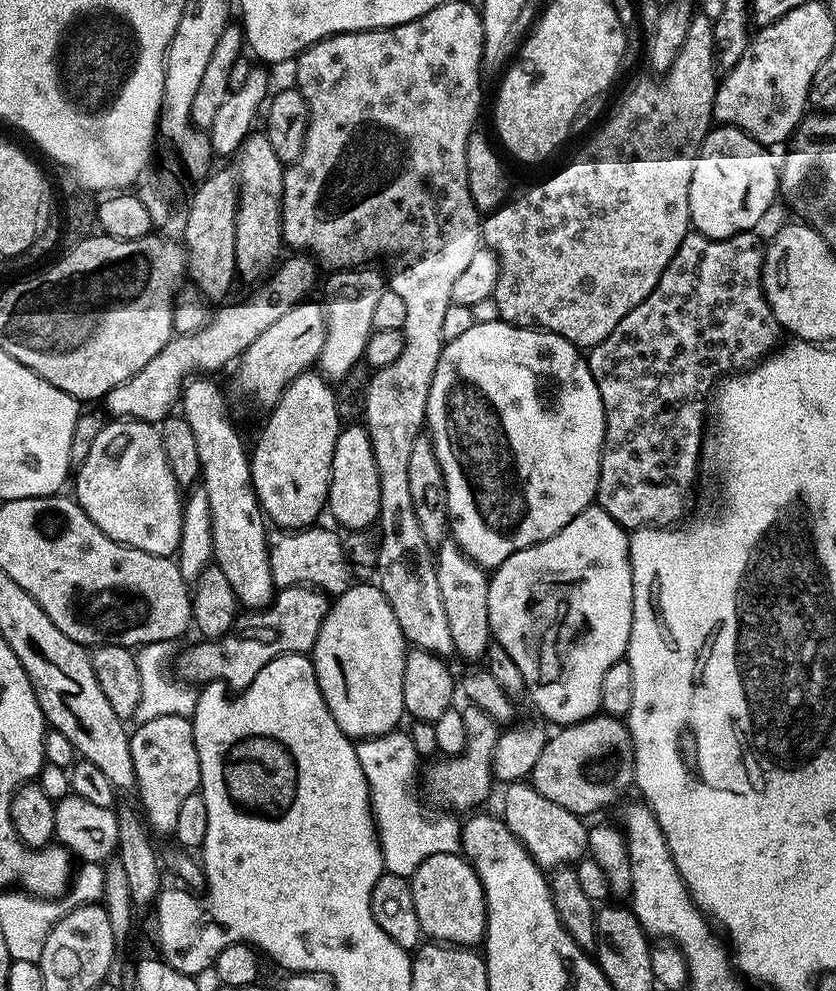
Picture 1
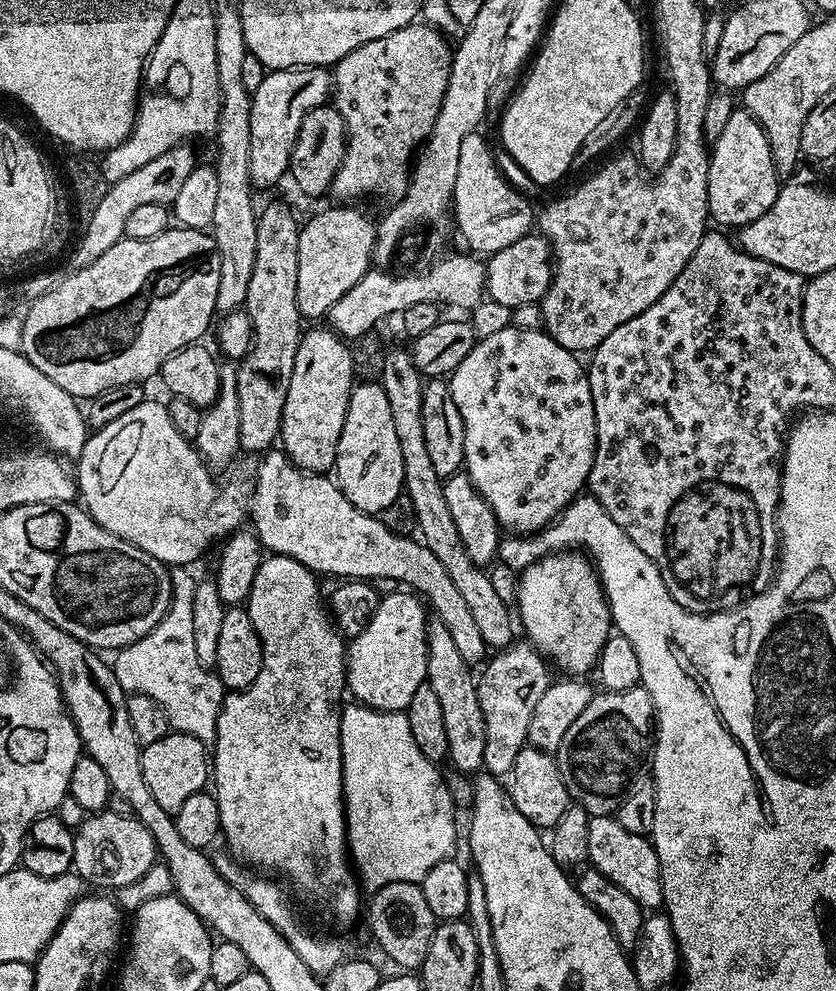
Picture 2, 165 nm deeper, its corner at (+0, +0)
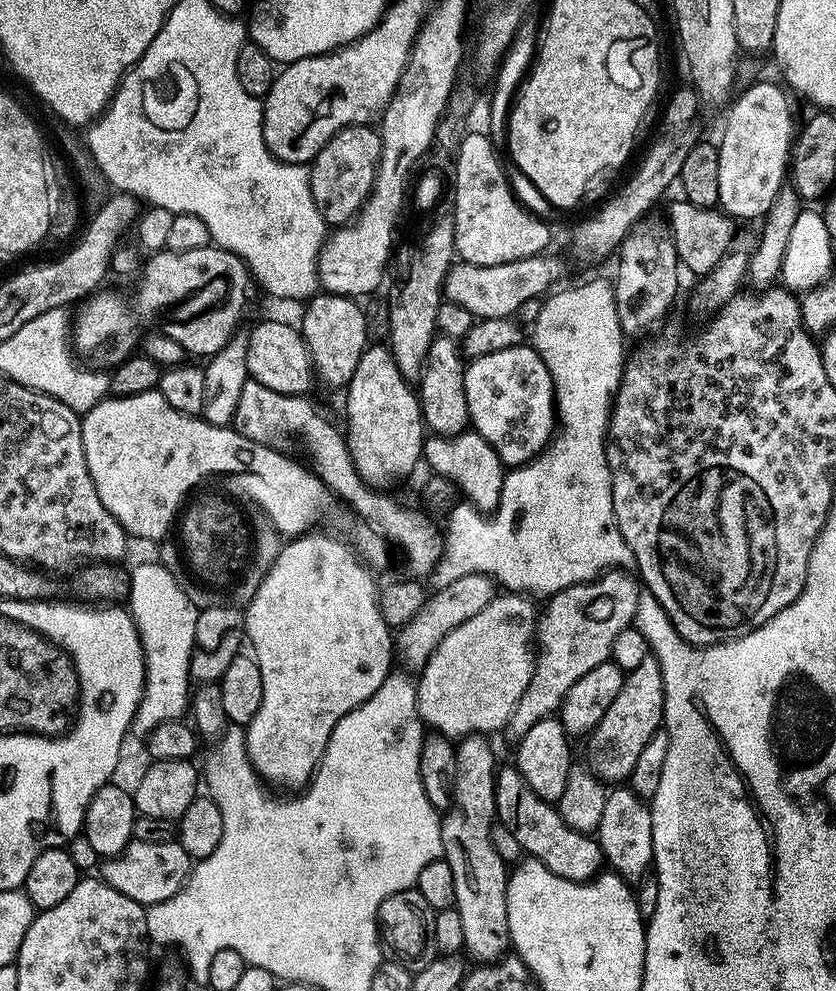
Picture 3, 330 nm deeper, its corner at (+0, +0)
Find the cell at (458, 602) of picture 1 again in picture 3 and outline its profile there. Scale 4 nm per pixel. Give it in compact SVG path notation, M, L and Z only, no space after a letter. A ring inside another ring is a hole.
M465 430L453 436L429 435L424 441L423 463L429 464L437 477L445 476L460 487L460 496L483 514L492 514L499 506L506 466L498 458L494 446L476 432Z

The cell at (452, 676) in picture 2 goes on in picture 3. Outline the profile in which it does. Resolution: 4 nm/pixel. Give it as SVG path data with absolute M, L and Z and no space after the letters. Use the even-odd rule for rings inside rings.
M487 735L459 737L456 744L456 757L458 758L458 778L454 780L454 806L443 813L440 821L442 830L442 857L450 866L450 874L454 874L454 905L458 918L462 918L463 951L468 952L467 959L477 965L490 964L500 959L509 951L508 915L506 914L506 886L508 885L509 865L504 865L504 856L496 849L492 841L492 823L496 820L496 752Z

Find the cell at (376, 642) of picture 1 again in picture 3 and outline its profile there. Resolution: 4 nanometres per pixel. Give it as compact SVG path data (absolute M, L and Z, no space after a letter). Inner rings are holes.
M468 573L465 577L455 579L450 586L443 586L441 589L433 591L425 599L422 610L418 614L414 614L414 618L410 618L395 633L394 648L398 653L399 663L401 660L405 664L401 665L408 670L424 668L430 654L439 646L442 638L446 634L450 634L450 630L462 626L462 622L466 622L466 618L474 618L474 614L478 614L478 610L490 606L490 602L497 595L498 588L493 579L482 573Z

